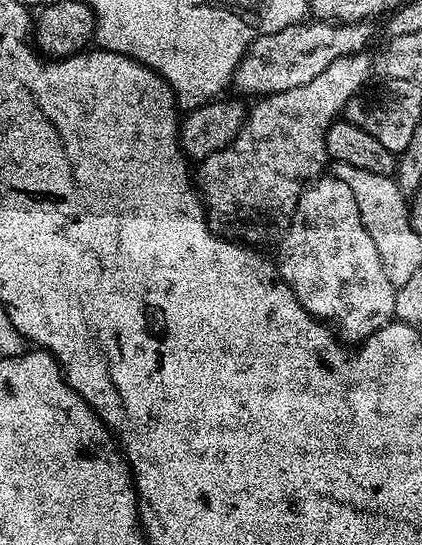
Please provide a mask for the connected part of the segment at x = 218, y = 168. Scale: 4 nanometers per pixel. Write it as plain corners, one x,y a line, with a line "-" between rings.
359,52
356,54
349,54
340,60
332,60
332,64
328,64
328,68
324,68
324,72
320,72
318,76
308,80
306,84
298,88
288,88
288,92
280,92
279,94
265,95
253,107
249,107
244,124
240,128
238,134
230,144
224,148
220,148
220,152
212,152
212,156
208,156
203,162
197,163
196,166
196,189
202,199
202,205
206,208
206,222
210,226
210,231
218,235
219,238
227,240
241,240
247,246
255,248
266,248
269,242
277,243
282,235
286,233
287,228
290,227
292,216
296,212
296,204
298,198
302,194
302,189
308,183
319,177
323,173
322,165
327,165
328,159
326,157
326,133
328,128
339,117
340,112
345,111
346,102
349,98
355,97
359,93
358,90
370,77
374,74
374,62
369,58
366,52

